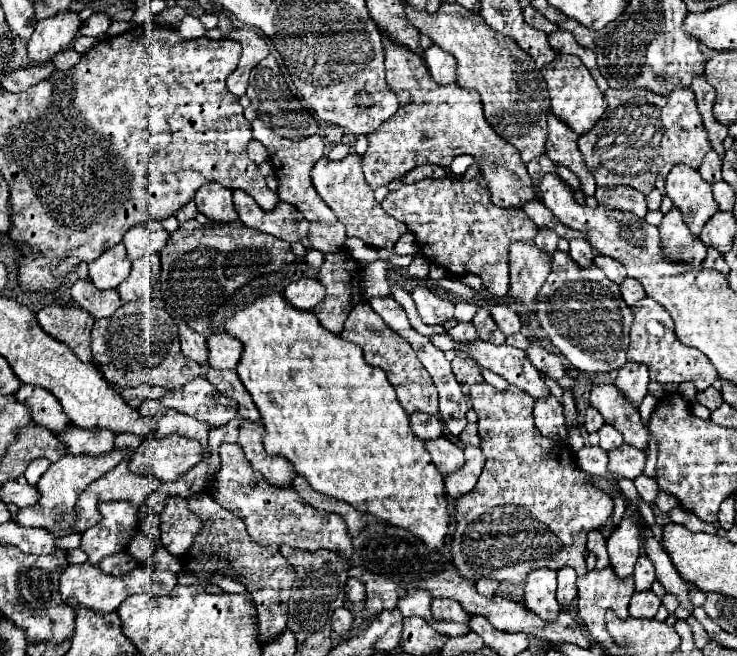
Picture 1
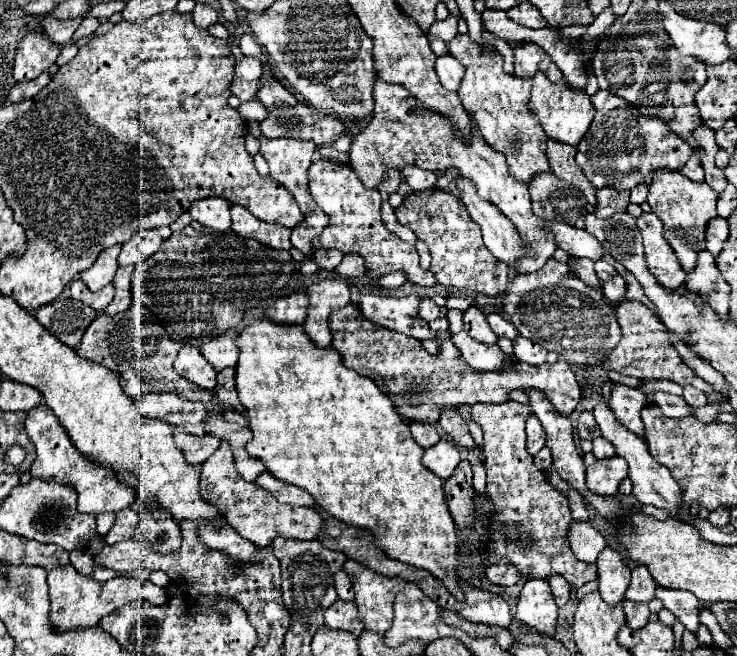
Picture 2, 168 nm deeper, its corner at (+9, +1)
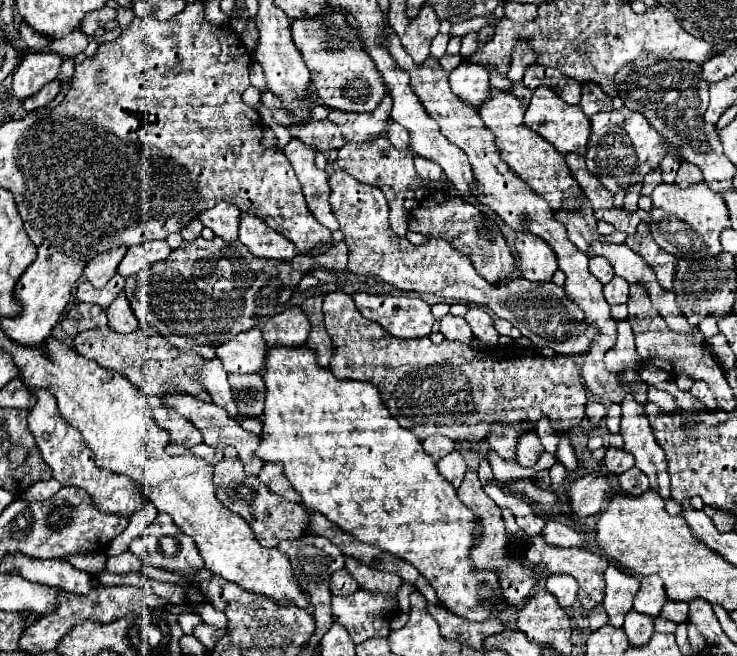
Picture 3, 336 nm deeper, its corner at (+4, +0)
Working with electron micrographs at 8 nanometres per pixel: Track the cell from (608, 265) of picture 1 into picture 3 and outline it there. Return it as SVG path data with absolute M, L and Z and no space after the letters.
M592 256L590 258L590 272L598 278L600 284L606 284L606 282L610 282L614 278L614 270L612 270L610 262L606 258L602 258L602 256Z

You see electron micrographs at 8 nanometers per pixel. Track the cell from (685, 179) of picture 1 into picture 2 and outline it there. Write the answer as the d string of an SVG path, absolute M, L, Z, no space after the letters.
M661 171L653 177L653 183L649 187L649 201L651 211L663 221L665 235L673 251L677 253L681 265L685 271L691 271L695 267L697 251L705 249L703 237L705 237L705 225L711 221L717 211L717 191L713 191L707 183L693 183L687 177L683 177L679 171Z

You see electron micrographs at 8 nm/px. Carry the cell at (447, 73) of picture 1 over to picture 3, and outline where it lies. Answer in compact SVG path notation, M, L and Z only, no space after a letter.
M462 62L456 70L452 70L450 86L452 86L452 92L462 102L466 102L476 110L492 96L488 72L482 70L482 66L474 66L468 62Z

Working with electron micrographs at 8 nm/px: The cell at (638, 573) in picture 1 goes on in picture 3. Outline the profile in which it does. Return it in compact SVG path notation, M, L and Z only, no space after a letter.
M644 576L640 580L640 590L634 598L634 610L650 618L658 618L666 600L668 598L666 598L662 580L658 576Z

